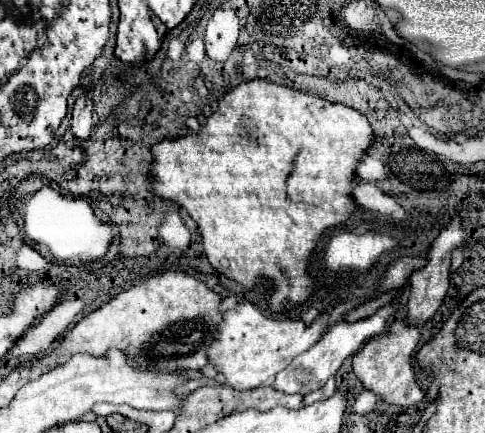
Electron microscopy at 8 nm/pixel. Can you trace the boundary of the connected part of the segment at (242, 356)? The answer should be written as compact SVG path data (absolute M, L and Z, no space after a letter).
M244 301L238 307L230 309L224 313L224 321L220 323L220 337L218 341L214 341L208 347L208 359L218 367L220 373L230 375L230 385L238 391L244 389L254 389L254 387L262 387L266 383L272 383L274 377L300 353L304 353L306 349L310 349L324 333L326 325L328 325L328 317L330 311L322 311L312 325L306 325L304 321L292 321L292 319L274 319L274 317L266 317L260 307L252 301Z

